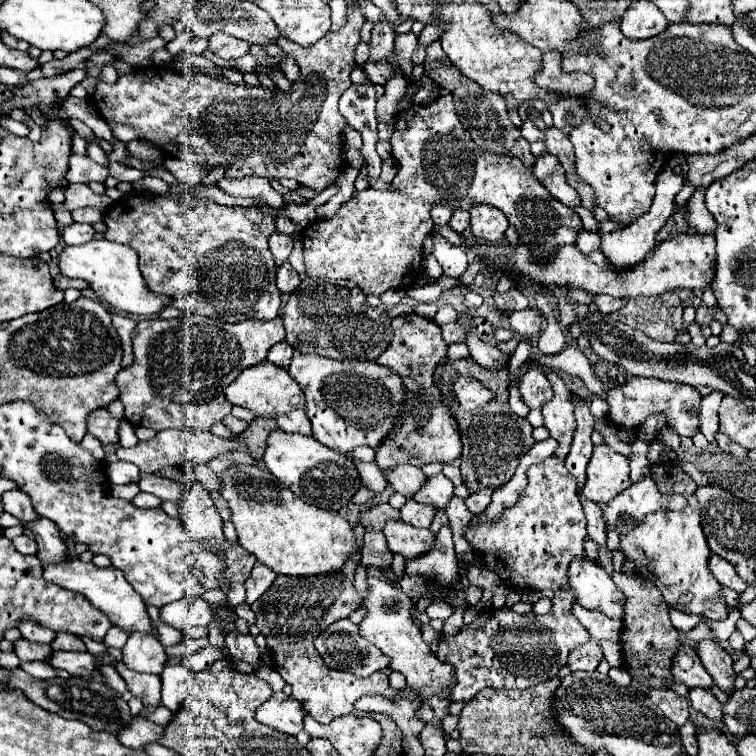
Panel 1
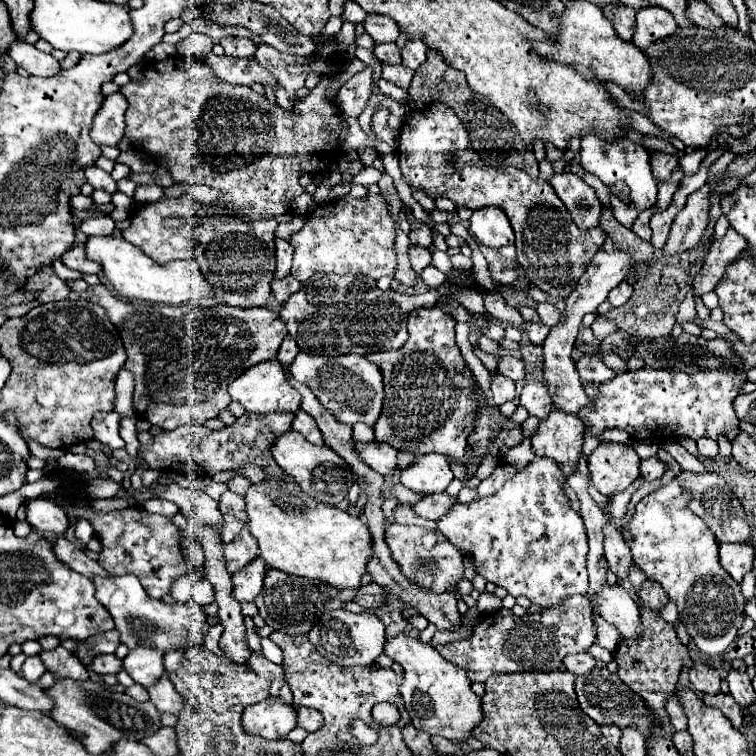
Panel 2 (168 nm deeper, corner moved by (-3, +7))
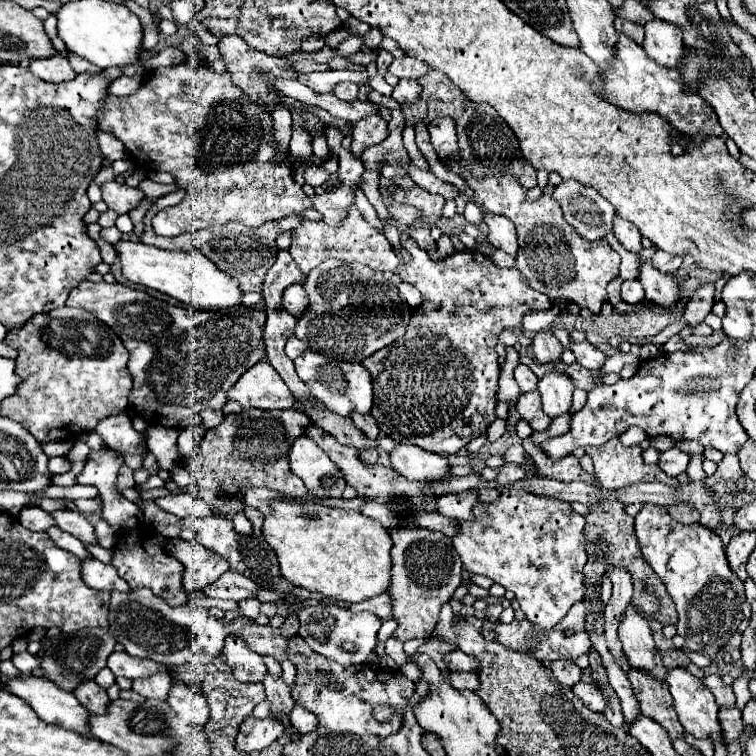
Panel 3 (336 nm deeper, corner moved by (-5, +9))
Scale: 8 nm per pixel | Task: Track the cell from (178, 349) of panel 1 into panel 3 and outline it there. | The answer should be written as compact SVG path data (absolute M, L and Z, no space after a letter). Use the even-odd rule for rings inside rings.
M88 280L70 292L70 298L66 304L88 310L98 320L106 322L118 334L118 338L124 342L124 346L130 354L128 370L134 376L134 388L132 388L132 394L128 400L132 404L132 410L140 416L152 414L156 418L166 418L166 426L170 426L170 428L178 426L178 424L180 426L190 424L190 420L196 420L204 408L220 410L228 402L228 398L226 398L228 388L234 386L236 380L248 368L252 368L256 362L260 362L266 356L264 342L262 342L262 328L250 316L232 314L232 312L192 310L192 308L174 306L174 304L156 300L156 298L148 296L144 290L128 288L122 284L106 284L106 282L96 284L96 282L88 282ZM170 406L182 406L182 412L176 410L176 412L168 414L166 410Z

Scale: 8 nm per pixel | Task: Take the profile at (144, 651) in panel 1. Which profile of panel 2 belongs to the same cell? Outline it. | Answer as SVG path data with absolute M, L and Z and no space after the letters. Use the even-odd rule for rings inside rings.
M136 646L128 652L128 656L122 662L126 672L134 678L134 682L142 686L154 684L164 674L162 652L158 652L156 648Z

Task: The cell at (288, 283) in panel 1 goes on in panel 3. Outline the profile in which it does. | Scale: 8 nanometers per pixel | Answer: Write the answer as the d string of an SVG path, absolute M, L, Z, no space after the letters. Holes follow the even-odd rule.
M294 284L294 286L286 288L282 302L284 302L284 308L286 308L292 316L296 316L296 318L300 318L300 316L306 312L308 304L310 304L310 300L306 298L306 290L304 290L302 284Z

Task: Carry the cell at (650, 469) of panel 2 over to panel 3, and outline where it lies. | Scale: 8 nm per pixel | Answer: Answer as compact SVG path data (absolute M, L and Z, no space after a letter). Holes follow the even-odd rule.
M674 446L674 448L670 448L670 450L666 450L666 452L660 454L658 466L660 466L666 474L670 474L670 476L680 476L680 474L686 472L688 462L690 462L690 454L682 452L680 448Z

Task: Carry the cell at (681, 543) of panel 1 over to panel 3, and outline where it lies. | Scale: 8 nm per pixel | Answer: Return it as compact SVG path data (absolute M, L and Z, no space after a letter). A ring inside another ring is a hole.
M644 504L644 508L636 516L636 538L640 542L640 550L644 560L650 564L650 568L658 574L658 578L664 582L670 598L676 604L678 612L678 634L686 640L686 648L690 652L702 652L710 658L714 658L732 638L732 634L738 630L738 624L742 622L742 602L744 602L744 586L738 576L728 566L728 560L724 556L724 546L718 534L712 530L706 530L700 524L680 524L676 522L664 506L656 504Z

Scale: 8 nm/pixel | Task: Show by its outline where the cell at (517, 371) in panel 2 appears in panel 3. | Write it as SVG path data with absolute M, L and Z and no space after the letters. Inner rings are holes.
M518 364L518 366L516 366L514 376L516 376L516 382L518 382L518 386L520 386L522 392L532 392L532 390L538 388L538 386L536 386L536 384L538 384L536 374L534 374L528 366L524 366L524 364Z

